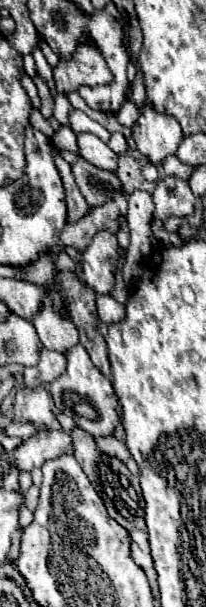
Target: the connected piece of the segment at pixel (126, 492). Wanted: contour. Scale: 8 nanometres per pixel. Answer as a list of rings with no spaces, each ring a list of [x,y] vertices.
[[[74,428],[72,438],[74,438],[74,456],[76,456],[78,464],[82,466],[82,470],[86,472],[86,476],[90,478],[90,482],[94,484],[94,488],[98,490],[98,494],[102,494],[102,502],[104,502],[108,514],[118,524],[122,524],[126,530],[134,530],[134,528],[144,530],[146,528],[146,524],[144,524],[144,498],[142,498],[140,490],[132,486],[130,472],[128,472],[126,464],[122,464],[120,460],[110,458],[106,454],[100,454],[94,446],[94,438],[88,432],[84,432],[82,428]]]

